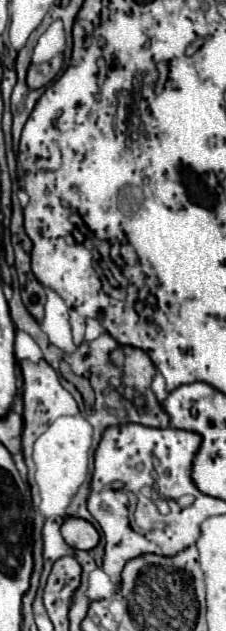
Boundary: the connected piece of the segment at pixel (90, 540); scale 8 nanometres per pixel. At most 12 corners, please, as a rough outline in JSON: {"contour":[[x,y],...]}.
{"contour":[[67,516],[61,536],[69,546],[91,550],[99,542],[93,524]]}

